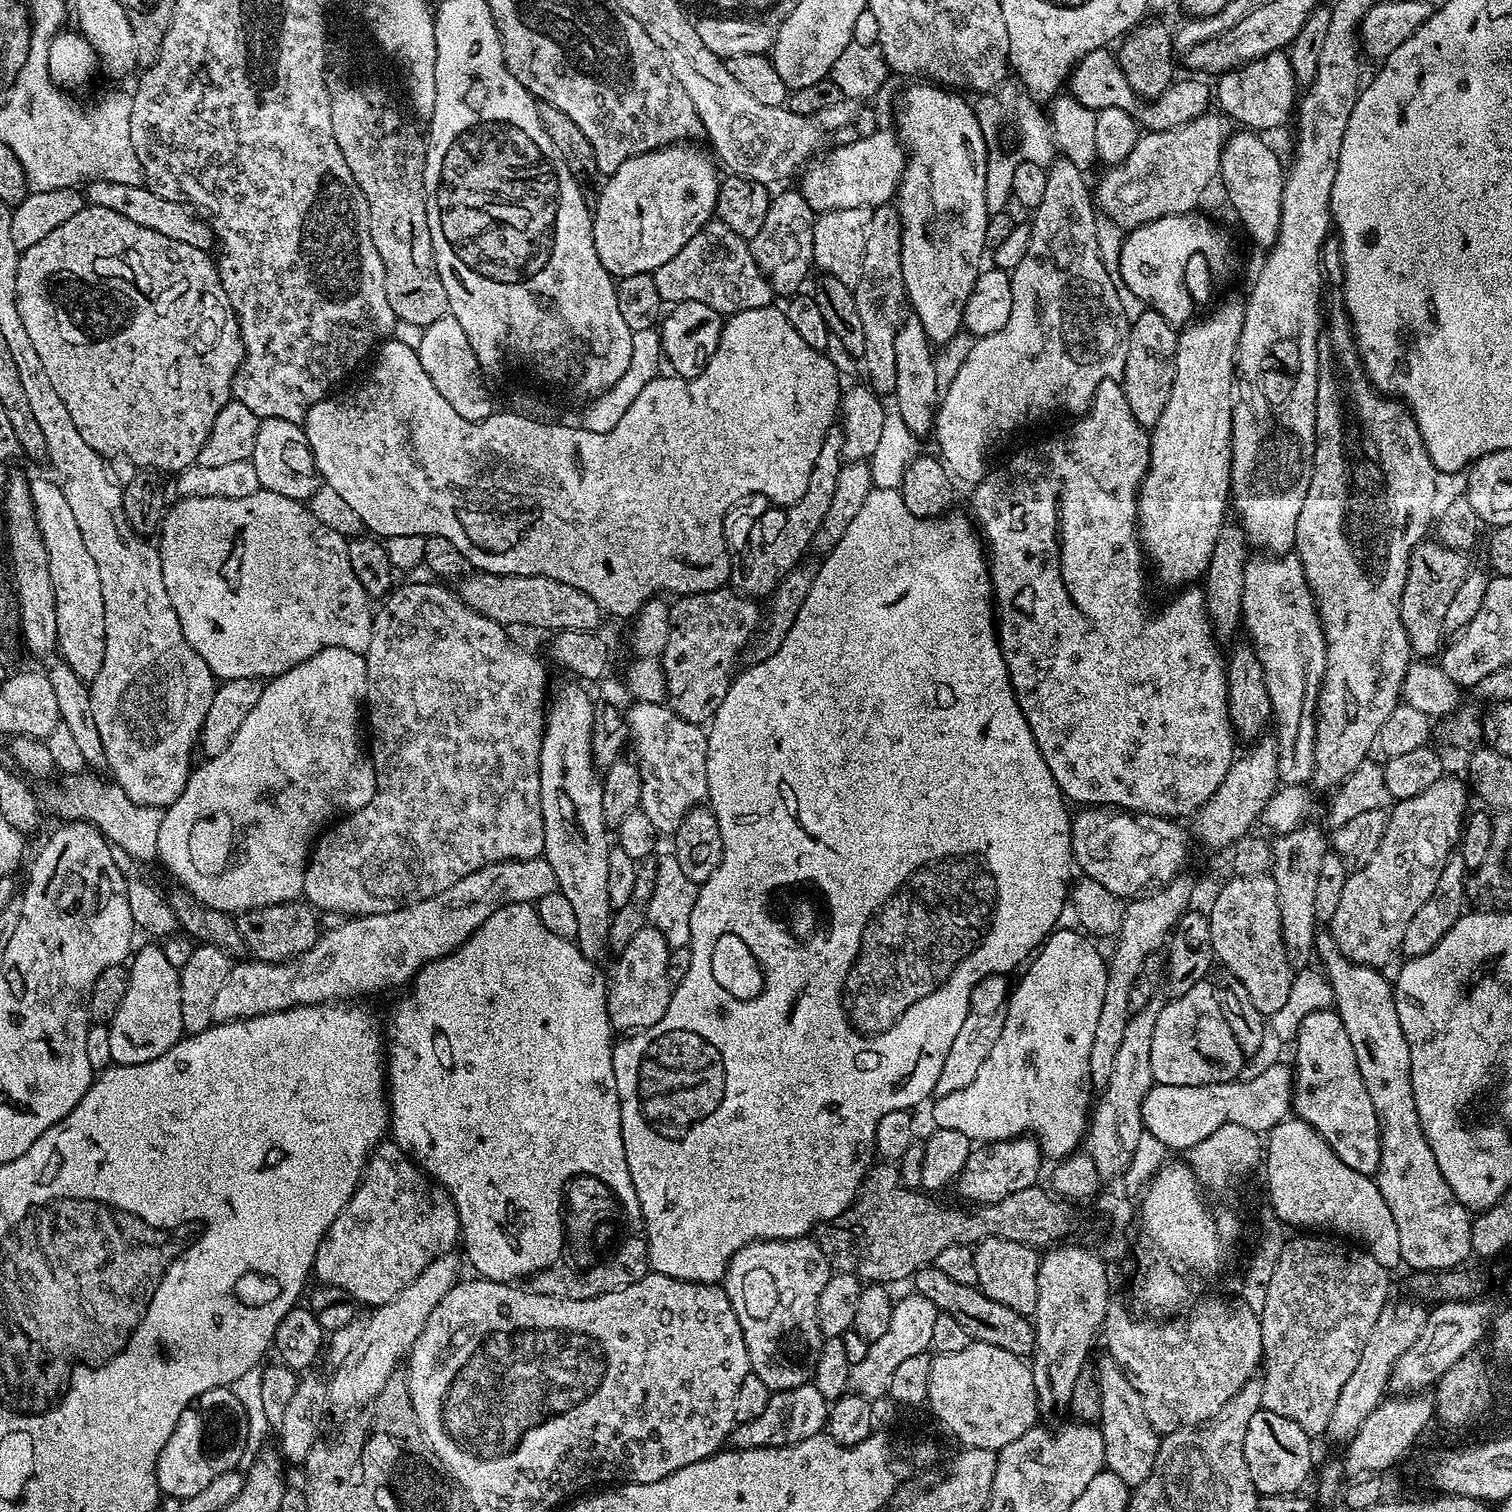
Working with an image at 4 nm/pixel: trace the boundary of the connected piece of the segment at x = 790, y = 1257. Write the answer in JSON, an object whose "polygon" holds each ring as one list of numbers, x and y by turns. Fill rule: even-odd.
{"polygon":[[812,1238,798,1240,761,1240,747,1244,728,1264,722,1287,734,1306,734,1314,742,1326,746,1350,752,1367,751,1375,762,1378,773,1392,785,1392,809,1383,816,1372,820,1347,826,1337,818,1326,818,1300,833,1267,822,1254,819,1243]]}

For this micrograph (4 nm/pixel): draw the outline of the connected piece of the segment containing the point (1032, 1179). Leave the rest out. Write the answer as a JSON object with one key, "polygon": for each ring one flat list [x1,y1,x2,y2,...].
{"polygon":[[1028,1136,981,1143,973,1147,962,1174,955,1182,954,1191,964,1199,961,1201,968,1204,993,1204,1002,1198,1010,1198,1010,1194,1018,1194,1018,1190,1037,1187,1040,1160,1040,1143]]}

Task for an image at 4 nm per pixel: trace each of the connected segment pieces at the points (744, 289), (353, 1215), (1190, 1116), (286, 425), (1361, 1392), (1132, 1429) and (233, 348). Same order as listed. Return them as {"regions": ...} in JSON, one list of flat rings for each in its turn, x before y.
{"regions":[[[711,219,704,224,670,262,662,262,656,271,652,273,654,286,658,286,658,294,665,305,671,306,681,304,689,300,690,302,703,302,704,305,710,306,710,310,718,310,725,317,732,316,742,310,758,310,767,308,773,303,774,293,770,282,758,270,758,262,754,262,754,254,749,241,742,239,730,226,726,226,721,220]],[[381,1142,372,1149,372,1153,368,1156,368,1162,364,1165,364,1175,360,1178,360,1184,354,1190,354,1194,350,1198,350,1202,338,1214,338,1218,334,1218,334,1222,330,1226,330,1230,326,1230,326,1234,322,1238,322,1242,316,1251,316,1262,314,1265,314,1276,316,1276,321,1285,337,1288,338,1290,346,1290,346,1294,350,1294,357,1305,372,1304,371,1306,379,1306,390,1302,402,1290,406,1290,406,1286,410,1286,410,1282,414,1282,418,1278,418,1274,422,1274,422,1270,426,1270,426,1266,430,1266,430,1262,434,1262,440,1256,449,1255,453,1251,452,1247,457,1247,458,1237,460,1235,460,1219,456,1213,454,1202,450,1198,450,1194,445,1188,441,1188,428,1173,421,1168,416,1167,411,1160,408,1159,394,1142]],[[1268,1066,1263,1072,1244,1080,1238,1078,1226,1083,1202,1086,1166,1086,1155,1083,1143,1099,1145,1131,1165,1149,1187,1152,1205,1141,1222,1125,1240,1125,1257,1134,1266,1134,1289,1117,1292,1106,1293,1069,1286,1066]],[[278,418,261,419,260,429,254,438,251,461,255,472,258,473,260,487,265,492,282,494,291,500,306,502,322,483,314,462,314,454,310,450,310,442,303,427,294,422]],[[1396,1300,1384,1305,1378,1314,1378,1322,1374,1322,1374,1330,1370,1330,1370,1338,1366,1338,1366,1346,1362,1346,1362,1355,1358,1357,1358,1366,1354,1366,1354,1374,1350,1374,1346,1386,1342,1386,1342,1394,1338,1396,1338,1406,1334,1406,1334,1414,1330,1414,1330,1426,1326,1433,1340,1446,1358,1434,1362,1422,1374,1414,1379,1404,1384,1403,1388,1392,1388,1379,1402,1354,1418,1342,1422,1334,1422,1326,1426,1326,1429,1309,1423,1308,1416,1300]],[[1101,1355,1100,1365,1095,1365,1096,1381,1100,1387,1100,1418,1098,1427,1104,1435,1104,1463,1107,1471,1118,1474,1122,1482,1135,1486,1146,1482,1156,1465,1161,1437,1146,1418,1142,1398,1128,1380,1128,1375,1113,1362,1112,1357]],[[88,204,74,218,62,222,58,230,50,230,46,238,42,238,19,253,20,261,16,267,16,301,18,314,22,314,22,322,26,325,26,334,30,343,42,362,42,370,46,370,46,378,50,378,50,386,58,393,58,398,70,410,70,418,82,434,86,446,90,446,99,456,111,458,121,456,128,458,140,470,155,470,157,473,172,472,179,474,192,464,197,463,202,450,202,442,210,434,210,426,214,426,214,418,222,406,233,399,232,379,244,361,244,343,240,337,240,321,232,307,228,305,228,295,220,285,220,269,217,261,208,257,209,253,202,248,195,248,186,242,178,242,174,238,166,238,158,230,148,230,146,226,138,226,138,222,130,222,114,210,106,210,106,206]]]}

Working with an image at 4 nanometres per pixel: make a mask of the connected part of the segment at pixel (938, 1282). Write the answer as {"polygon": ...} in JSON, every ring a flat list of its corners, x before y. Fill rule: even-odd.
{"polygon":[[924,1265,910,1278,914,1284,913,1291,934,1302,937,1311,950,1314,957,1319,973,1341,977,1343,998,1346,999,1349,1010,1350,1019,1357,1031,1355,1035,1348,1035,1327,1033,1323,1020,1312,1010,1310,1000,1302,994,1302,979,1287,959,1285,952,1281,936,1265]]}

